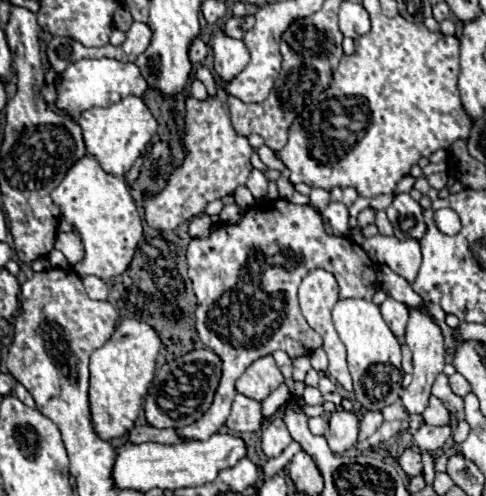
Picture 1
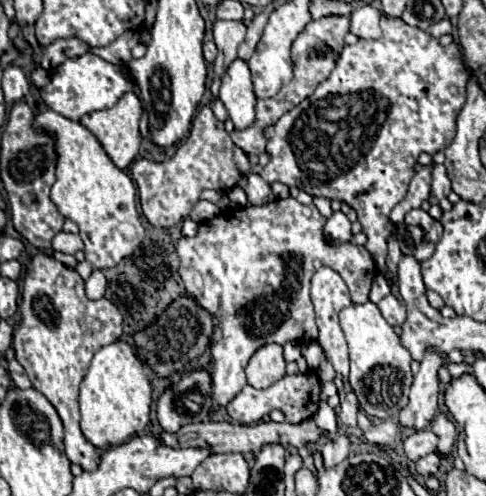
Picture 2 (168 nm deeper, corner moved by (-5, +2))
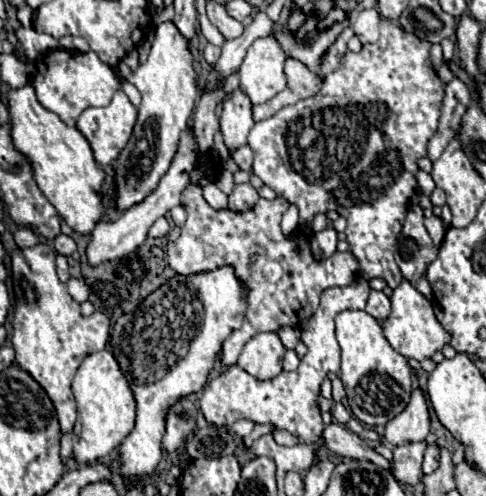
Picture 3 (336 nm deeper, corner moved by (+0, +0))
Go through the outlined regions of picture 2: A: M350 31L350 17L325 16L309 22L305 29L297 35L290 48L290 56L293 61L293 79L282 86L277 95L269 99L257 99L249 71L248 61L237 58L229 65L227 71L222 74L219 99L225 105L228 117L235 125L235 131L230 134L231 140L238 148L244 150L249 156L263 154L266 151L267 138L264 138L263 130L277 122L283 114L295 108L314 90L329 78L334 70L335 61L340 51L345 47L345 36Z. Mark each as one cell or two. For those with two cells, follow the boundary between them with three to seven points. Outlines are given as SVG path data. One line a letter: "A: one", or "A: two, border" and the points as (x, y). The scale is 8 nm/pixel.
A: two, border (257, 99), (255, 103), (255, 119), (252, 124), (244, 129), (235, 130)

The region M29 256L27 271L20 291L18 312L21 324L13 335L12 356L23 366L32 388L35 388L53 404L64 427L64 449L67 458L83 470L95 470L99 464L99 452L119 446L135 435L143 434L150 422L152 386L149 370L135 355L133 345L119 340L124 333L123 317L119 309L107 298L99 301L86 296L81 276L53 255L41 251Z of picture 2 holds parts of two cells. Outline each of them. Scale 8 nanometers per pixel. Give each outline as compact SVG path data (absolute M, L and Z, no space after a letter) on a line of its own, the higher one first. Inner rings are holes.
M41 251L29 256L27 271L20 291L18 312L21 324L13 335L12 356L23 366L32 388L53 404L64 427L64 449L67 458L83 470L95 470L99 452L83 435L80 427L79 385L89 369L93 356L103 346L118 342L124 333L123 317L107 298L99 301L86 296L81 276L53 255Z
M114 342L95 353L79 385L80 427L96 451L104 451L143 434L150 422L152 386L149 370L135 355L133 345Z

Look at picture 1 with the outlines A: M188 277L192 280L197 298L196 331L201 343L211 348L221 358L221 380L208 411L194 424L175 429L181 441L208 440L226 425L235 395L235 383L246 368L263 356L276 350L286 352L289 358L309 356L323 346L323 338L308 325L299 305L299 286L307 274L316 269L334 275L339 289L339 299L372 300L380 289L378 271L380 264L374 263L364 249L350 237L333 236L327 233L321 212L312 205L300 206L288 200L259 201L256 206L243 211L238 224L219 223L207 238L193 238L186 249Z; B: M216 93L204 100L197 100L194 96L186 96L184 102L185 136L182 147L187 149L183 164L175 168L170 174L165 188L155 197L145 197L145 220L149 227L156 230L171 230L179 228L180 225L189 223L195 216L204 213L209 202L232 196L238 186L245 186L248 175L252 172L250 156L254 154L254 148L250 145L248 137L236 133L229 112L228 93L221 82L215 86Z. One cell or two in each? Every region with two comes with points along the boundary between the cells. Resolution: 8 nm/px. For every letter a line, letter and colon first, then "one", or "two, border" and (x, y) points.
A: one
B: one

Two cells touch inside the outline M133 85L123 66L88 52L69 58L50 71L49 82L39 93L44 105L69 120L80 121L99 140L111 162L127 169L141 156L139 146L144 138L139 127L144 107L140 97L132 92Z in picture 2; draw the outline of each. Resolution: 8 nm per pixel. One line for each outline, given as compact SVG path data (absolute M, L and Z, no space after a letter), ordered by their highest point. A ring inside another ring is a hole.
M88 52L80 57L69 58L50 71L49 82L39 89L39 93L48 108L69 120L80 121L85 114L115 106L125 92L132 91L133 85L123 66L111 64Z
M127 91L121 96L121 99L113 106L105 110L96 110L90 114L85 114L80 119L80 124L89 129L95 138L99 140L111 162L120 169L127 169L132 162L138 159L140 145L144 138L140 131L140 120L144 107L140 97L134 92Z

